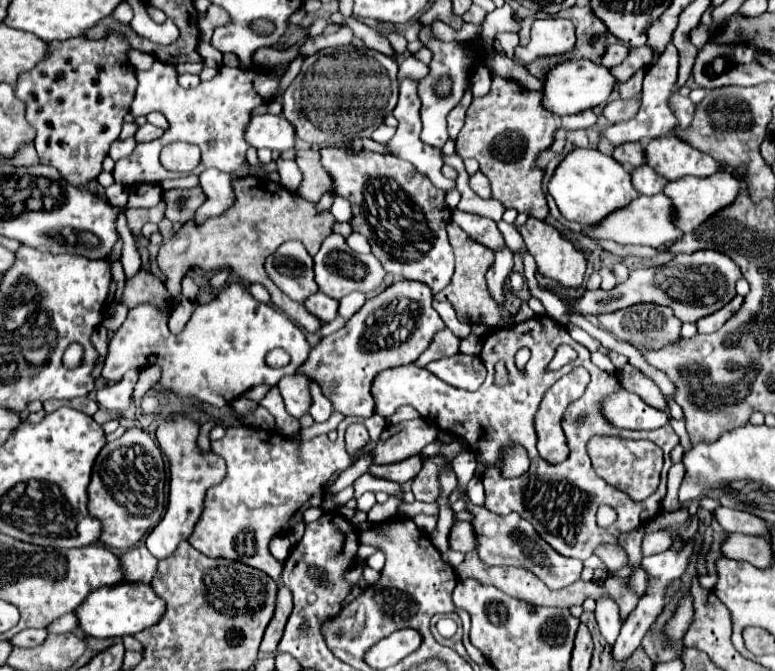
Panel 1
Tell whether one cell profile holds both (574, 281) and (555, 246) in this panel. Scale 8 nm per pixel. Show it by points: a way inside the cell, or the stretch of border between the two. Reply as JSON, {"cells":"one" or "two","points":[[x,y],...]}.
{"cells":"one","points":[[561,275]]}

